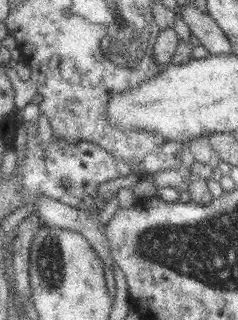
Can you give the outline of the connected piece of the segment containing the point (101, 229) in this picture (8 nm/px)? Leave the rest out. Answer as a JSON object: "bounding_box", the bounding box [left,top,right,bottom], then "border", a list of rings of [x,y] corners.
{"bounding_box":[36,193,120,269],"border":[[[114,193],[113,198],[97,212],[76,209],[42,195],[37,197],[37,203],[36,212],[42,219],[42,223],[81,233],[91,243],[98,258],[103,262],[103,266],[112,269],[113,259],[110,259],[112,249],[105,236],[105,225],[120,209],[117,193]]]}

